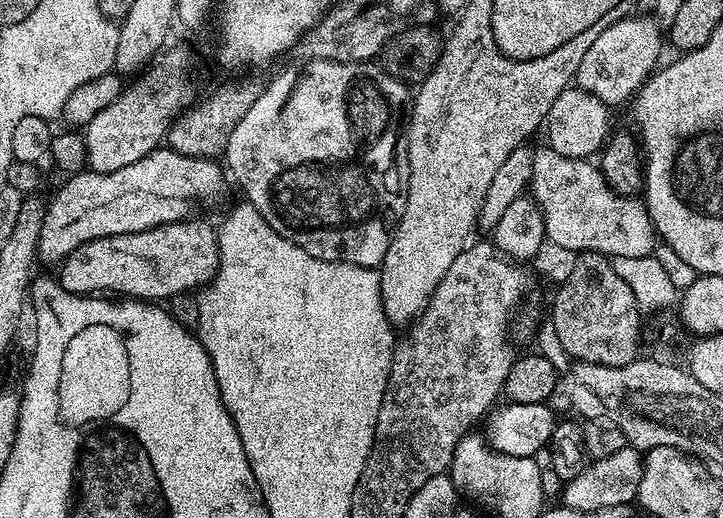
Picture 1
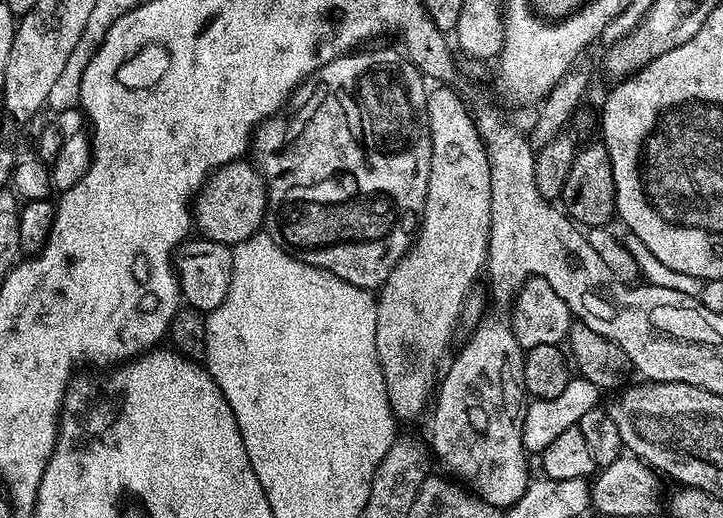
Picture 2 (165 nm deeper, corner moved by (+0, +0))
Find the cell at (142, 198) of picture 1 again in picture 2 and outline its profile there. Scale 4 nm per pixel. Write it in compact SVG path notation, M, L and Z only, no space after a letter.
M244 163L223 164L215 169L214 175L199 189L195 197L197 200L196 208L194 200L194 220L207 239L235 246L256 235L265 223L268 197L264 177L251 163Z

